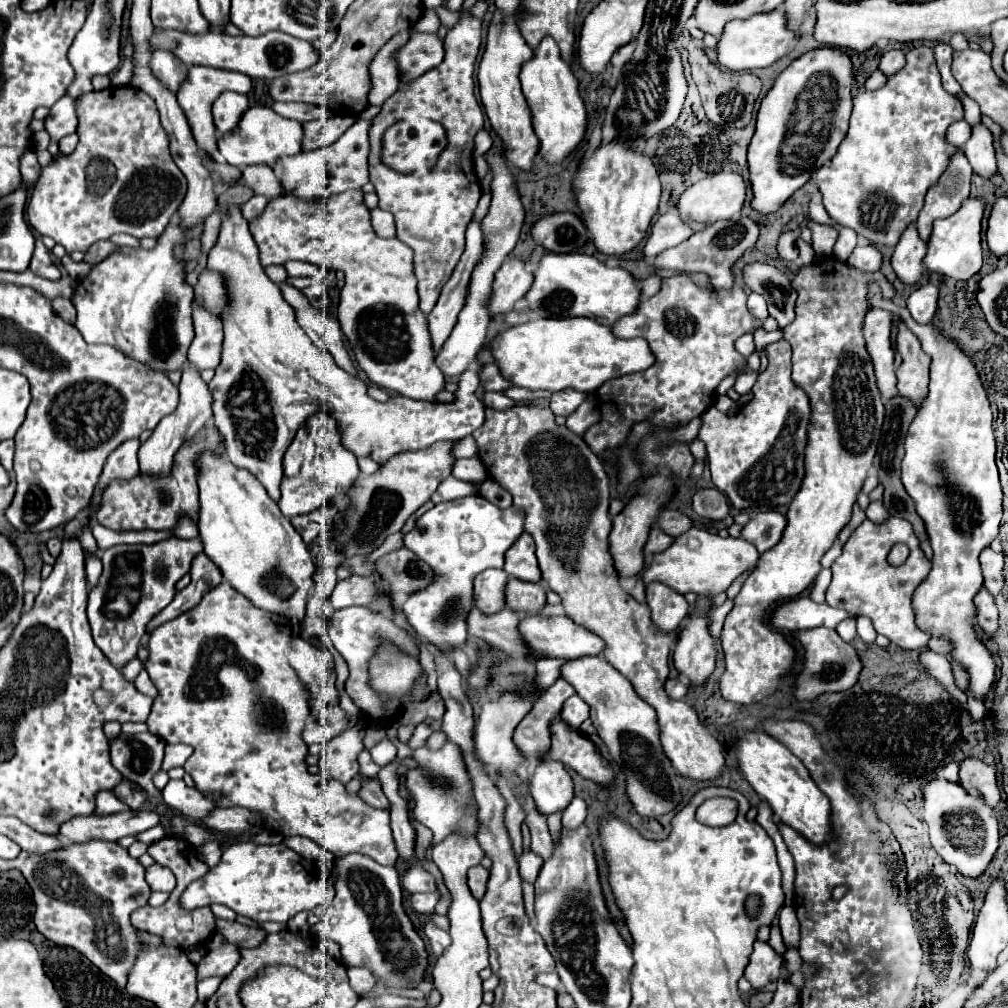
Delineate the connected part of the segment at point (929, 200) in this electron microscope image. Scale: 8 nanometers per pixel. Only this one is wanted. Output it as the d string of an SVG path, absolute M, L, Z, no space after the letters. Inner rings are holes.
M957 153L951 157L949 169L941 175L941 181L929 189L925 197L925 207L921 209L915 227L919 231L919 237L927 243L931 237L933 221L941 217L953 215L963 201L969 197L969 181L971 181L971 165L965 155Z

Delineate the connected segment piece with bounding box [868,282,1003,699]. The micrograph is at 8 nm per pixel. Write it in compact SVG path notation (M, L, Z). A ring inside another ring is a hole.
M875 282L869 284L868 297L873 308L888 310L903 319L919 337L923 351L931 355L929 393L909 425L901 465L901 481L907 493L915 499L917 513L925 521L929 541L935 551L933 569L917 587L913 605L923 629L929 629L933 637L951 637L953 657L971 673L973 693L979 699L985 699L995 679L995 663L991 653L979 641L971 619L975 617L973 597L983 587L979 553L999 535L1003 515L1003 491L995 465L991 405L973 359L951 337L945 337L935 325L917 325L907 308L883 299Z

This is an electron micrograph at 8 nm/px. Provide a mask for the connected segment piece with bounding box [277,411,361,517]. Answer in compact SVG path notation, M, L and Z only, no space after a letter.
M317 411L313 413L305 423L307 433L315 439L317 445L317 457L311 465L303 465L301 473L297 477L283 477L281 481L281 497L277 501L281 513L285 517L295 517L303 513L311 513L319 509L323 503L335 503L339 505L349 489L349 485L359 477L361 469L357 465L357 457L343 447L341 443L341 431L335 421L335 417L329 411Z

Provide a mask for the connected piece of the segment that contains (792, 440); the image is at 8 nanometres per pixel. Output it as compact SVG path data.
M785 339L767 345L767 357L769 357L769 367L761 373L759 381L755 383L755 387L753 387L753 399L751 399L747 405L739 407L739 411L737 411L735 415L731 415L731 417L727 417L725 413L717 411L715 407L709 407L709 409L701 415L703 425L701 425L701 429L699 429L699 439L707 445L707 461L709 461L709 467L711 467L713 485L729 499L729 503L731 503L731 507L733 507L735 511L751 509L751 507L781 507L781 505L789 505L789 503L793 501L793 497L797 495L797 491L801 489L801 481L803 481L803 477L805 477L805 445L807 445L807 427L809 427L809 421L811 421L809 397L807 397L807 393L805 393L801 387L797 387L797 385L793 383L793 379L791 379L791 345L789 345Z

